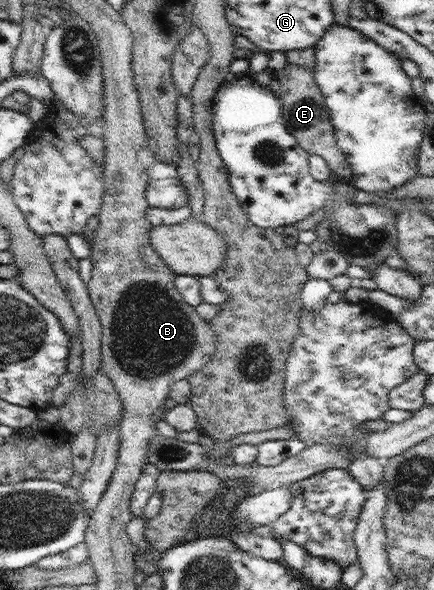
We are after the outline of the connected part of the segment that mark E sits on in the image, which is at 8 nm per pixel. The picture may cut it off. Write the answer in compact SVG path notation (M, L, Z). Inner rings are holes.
M287 63L283 70L272 72L271 84L268 88L280 98L283 106L282 122L289 134L296 138L299 146L309 155L317 154L324 158L333 175L343 179L354 179L355 175L347 157L337 146L332 119L323 102L323 93L321 94L315 83L313 69Z

